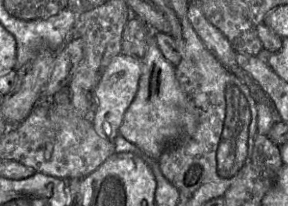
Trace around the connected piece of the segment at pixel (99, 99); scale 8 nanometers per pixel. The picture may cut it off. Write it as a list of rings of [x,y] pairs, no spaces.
[[[124,53],[113,57],[103,70],[95,90],[96,108],[93,115],[94,129],[101,137],[113,140],[119,135],[124,113],[136,96],[141,72],[141,60]]]

